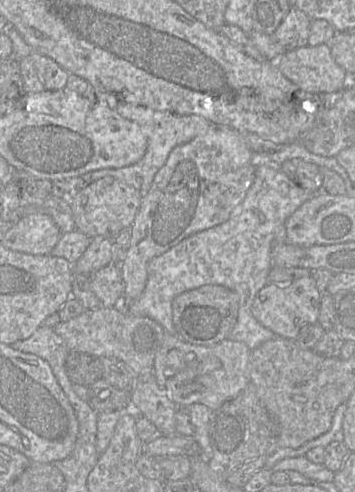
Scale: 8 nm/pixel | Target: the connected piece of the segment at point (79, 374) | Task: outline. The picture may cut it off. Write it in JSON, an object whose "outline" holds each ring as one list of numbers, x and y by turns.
{"outline":[[69,351,66,357,66,373,72,384,90,387,103,378,103,367,95,356]]}

